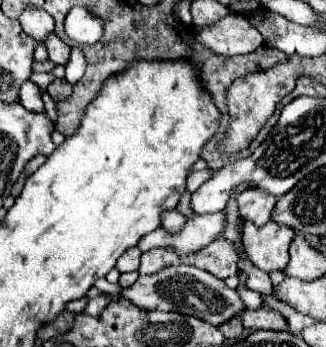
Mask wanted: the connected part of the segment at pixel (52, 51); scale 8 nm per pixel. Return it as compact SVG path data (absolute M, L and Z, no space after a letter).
M50 35L46 39L46 49L48 49L48 55L50 55L50 61L54 61L56 65L66 65L68 59L70 59L70 47L66 43L62 43L56 35Z

